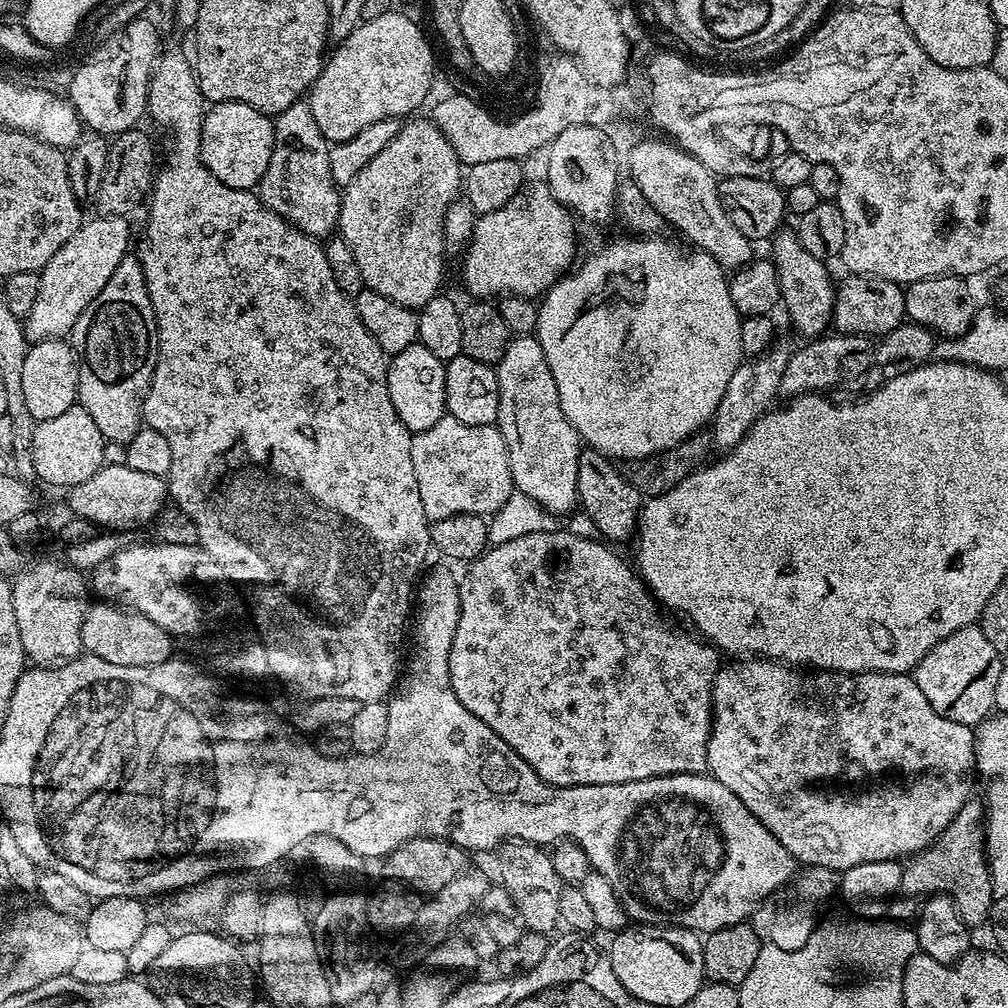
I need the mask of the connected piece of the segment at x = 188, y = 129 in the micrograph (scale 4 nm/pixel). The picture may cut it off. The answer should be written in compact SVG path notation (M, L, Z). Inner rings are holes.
M165 51L157 59L156 67L152 69L152 80L148 84L148 112L172 135L172 145L168 148L168 161L165 164L163 161L162 167L154 176L150 199L146 204L148 225L144 228L144 237L140 240L140 252L138 251L138 259L146 278L146 290L150 294L150 305L153 306L154 318L156 319L157 344L153 378L144 400L143 423L149 428L158 430L158 434L162 434L162 438L166 438L166 443L170 446L170 470L166 479L171 503L175 507L181 508L190 518L194 518L194 524L198 526L200 534L199 547L201 549L205 548L203 551L206 555L214 558L214 562L218 562L218 566L224 572L225 577L233 585L239 586L241 584L242 587L248 588L249 594L252 595L253 609L251 608L251 611L254 613L255 623L258 625L258 631L266 646L269 673L273 677L276 675L294 695L301 696L299 699L304 702L317 700L318 698L354 698L359 704L384 700L391 697L402 675L402 665L406 660L406 629L409 627L410 613L414 608L414 593L422 576L420 567L423 566L424 559L428 556L428 548L430 552L433 547L430 521L426 510L422 510L422 497L418 495L418 478L414 478L414 462L410 459L410 442L413 433L409 432L408 427L398 418L398 414L394 410L394 402L390 402L390 390L388 389L389 357L385 356L382 346L378 346L378 342L374 342L374 334L370 334L370 330L366 330L366 326L362 326L362 318L358 318L358 310L353 297L343 292L338 286L338 282L334 282L334 273L330 270L330 262L326 262L324 244L317 237L300 232L292 224L286 223L281 216L274 214L269 208L265 208L260 203L259 195L255 191L231 188L222 182L218 182L218 178L214 178L214 174L210 174L210 170L200 157L200 135L204 125L206 101L204 95L200 93L200 87L196 81L193 61L189 57L187 60L180 52L167 52Z

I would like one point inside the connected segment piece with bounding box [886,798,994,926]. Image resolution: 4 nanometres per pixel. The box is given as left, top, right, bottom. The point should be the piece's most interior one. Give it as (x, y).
(956, 865)

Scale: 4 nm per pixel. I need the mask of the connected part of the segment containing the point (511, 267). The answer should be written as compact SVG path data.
M547 183L531 184L514 194L506 206L498 206L498 210L477 219L460 268L464 288L472 295L469 297L540 298L573 267L577 259L576 240L572 237L573 213L552 197Z

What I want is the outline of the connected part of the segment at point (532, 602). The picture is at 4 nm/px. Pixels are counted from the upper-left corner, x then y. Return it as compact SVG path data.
M560 531L522 534L522 538L492 544L487 552L467 565L468 573L460 580L458 630L454 630L454 642L450 646L450 682L458 702L462 702L470 714L486 722L486 726L490 726L490 730L506 742L506 746L513 748L535 770L538 778L553 788L625 784L670 774L707 773L708 739L714 715L712 683L718 671L717 649L691 631L679 632L676 628L668 628L644 581L629 565L629 569L624 565L622 557L615 556L608 549L611 547L607 543L599 539L587 540L576 532Z

